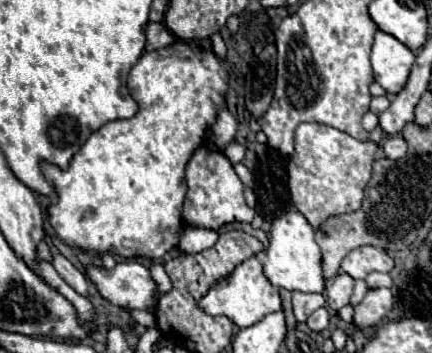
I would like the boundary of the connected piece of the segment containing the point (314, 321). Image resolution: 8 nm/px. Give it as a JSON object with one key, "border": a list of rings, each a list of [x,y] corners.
{"border":[[[325,308],[315,310],[315,312],[307,318],[307,326],[309,326],[311,330],[315,330],[315,332],[325,330],[325,328],[327,328],[327,324],[329,324],[329,312],[327,312]]]}

